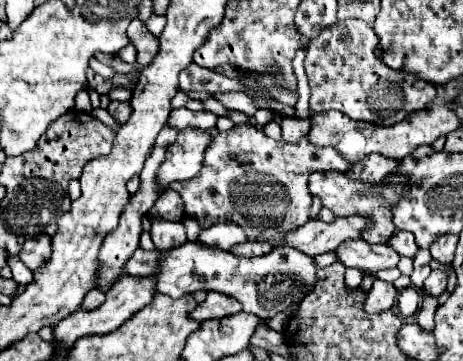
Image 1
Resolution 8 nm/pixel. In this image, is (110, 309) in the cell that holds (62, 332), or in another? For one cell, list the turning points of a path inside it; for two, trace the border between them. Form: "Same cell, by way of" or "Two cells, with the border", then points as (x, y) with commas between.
Same cell, by way of (83, 325)

